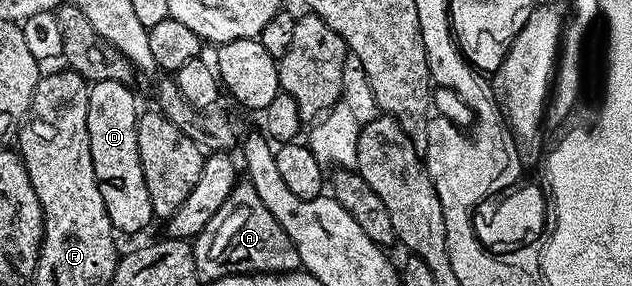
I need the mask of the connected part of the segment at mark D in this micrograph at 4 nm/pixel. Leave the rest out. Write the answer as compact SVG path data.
M96 80L88 87L89 150L93 154L93 170L105 210L116 233L139 232L153 221L155 211L149 202L149 190L145 186L145 174L141 170L141 154L137 150L137 122L140 109L135 109L132 89L121 82Z

